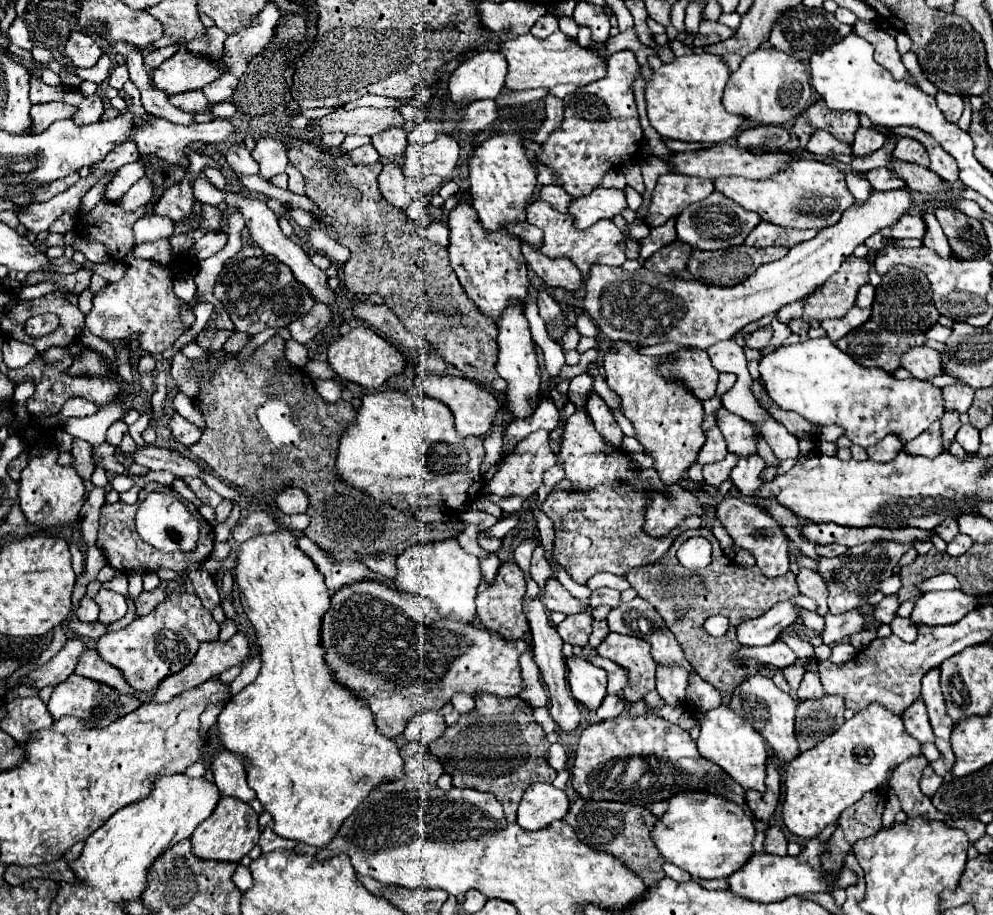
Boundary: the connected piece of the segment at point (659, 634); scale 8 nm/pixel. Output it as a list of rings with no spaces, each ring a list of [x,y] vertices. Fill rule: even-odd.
[[[634,598],[632,602],[622,604],[622,606],[614,608],[614,610],[610,610],[610,614],[608,614],[606,620],[608,620],[608,628],[610,628],[612,632],[628,634],[628,636],[638,636],[638,638],[650,642],[650,644],[652,644],[652,658],[654,658],[658,664],[678,664],[678,666],[686,668],[688,674],[696,674],[694,668],[690,666],[690,662],[686,660],[686,656],[684,656],[684,652],[682,652],[676,636],[666,628],[662,616],[656,612],[656,608],[654,608],[648,600]]]

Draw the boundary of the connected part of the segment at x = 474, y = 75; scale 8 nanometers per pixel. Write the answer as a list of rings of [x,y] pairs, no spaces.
[[[482,50],[462,60],[448,78],[448,96],[456,106],[466,106],[474,100],[496,98],[504,88],[506,58],[498,50]]]

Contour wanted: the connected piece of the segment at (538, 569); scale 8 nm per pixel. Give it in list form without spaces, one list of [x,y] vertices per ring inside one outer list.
[[[536,546],[534,554],[532,554],[530,576],[532,576],[532,580],[534,580],[540,588],[544,588],[544,586],[546,586],[546,580],[552,576],[552,568],[550,568],[548,560],[544,558],[544,548],[542,548],[542,546]]]

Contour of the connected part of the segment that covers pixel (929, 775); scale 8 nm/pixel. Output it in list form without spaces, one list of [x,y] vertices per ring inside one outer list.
[[[930,766],[924,770],[924,776],[922,776],[922,782],[920,782],[920,788],[926,796],[934,796],[934,792],[938,790],[938,786],[942,784],[942,776],[938,776]]]

